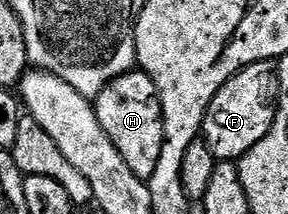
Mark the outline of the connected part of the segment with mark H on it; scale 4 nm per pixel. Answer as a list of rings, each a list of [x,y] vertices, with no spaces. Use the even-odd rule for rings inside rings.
[[[132,70],[123,76],[119,76],[111,84],[106,84],[103,91],[94,97],[93,107],[101,126],[107,137],[117,146],[121,158],[145,182],[150,181],[153,170],[157,170],[157,158],[161,158],[161,146],[163,145],[163,107],[159,104],[159,94],[155,90],[155,84],[142,70]]]

